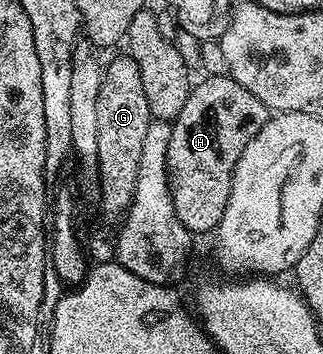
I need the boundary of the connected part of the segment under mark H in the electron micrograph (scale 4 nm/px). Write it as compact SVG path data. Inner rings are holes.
M214 74L202 77L202 82L192 87L187 96L187 104L183 104L183 112L172 119L169 131L171 140L167 144L167 168L169 169L169 188L173 192L175 216L189 230L190 235L205 234L216 231L219 220L223 220L223 208L227 208L227 200L233 183L235 164L239 156L243 156L243 148L267 124L271 111L259 100L259 96L251 96L243 84L225 74Z

